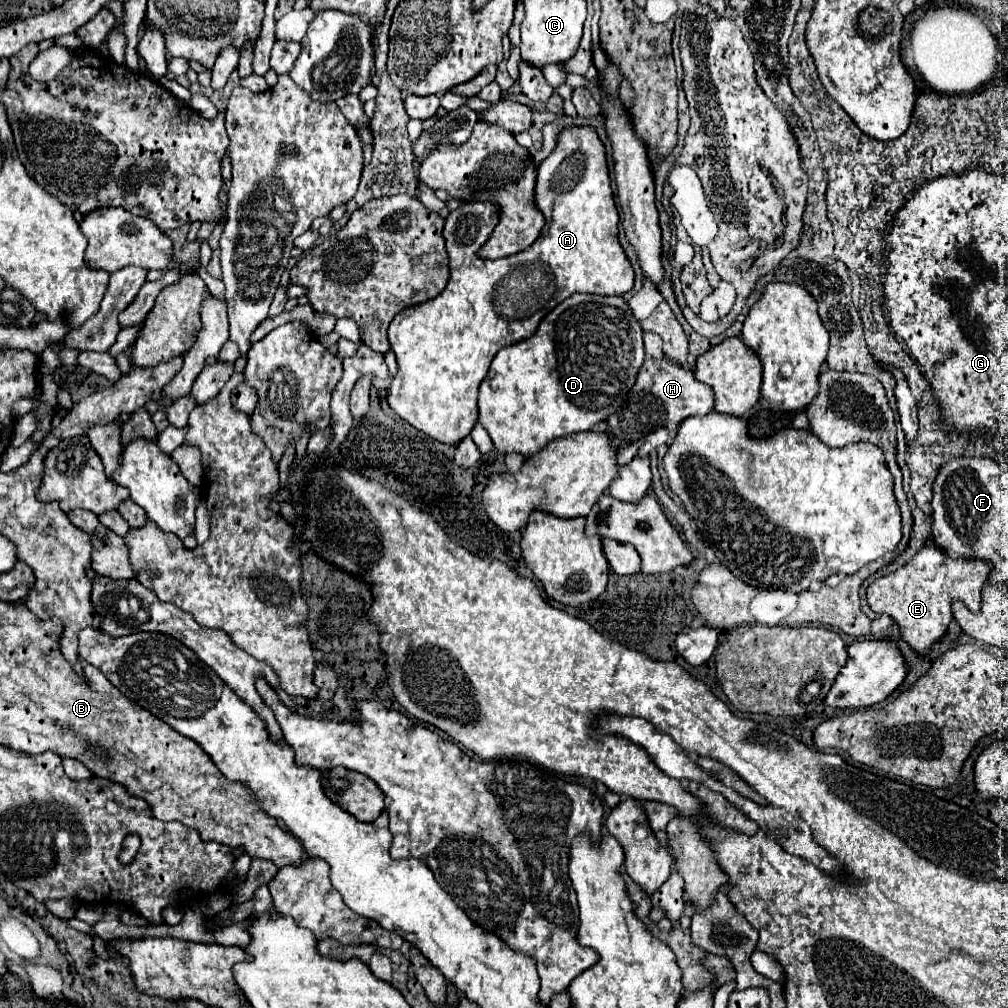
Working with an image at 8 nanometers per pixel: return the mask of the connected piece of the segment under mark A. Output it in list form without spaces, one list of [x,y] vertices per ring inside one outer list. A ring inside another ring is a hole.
[[[571,126],[559,134],[557,148],[537,168],[533,200],[537,210],[545,216],[545,228],[527,250],[497,262],[477,258],[475,252],[485,244],[485,214],[497,214],[499,208],[495,204],[467,202],[447,216],[443,228],[451,270],[447,288],[429,302],[401,310],[389,326],[389,344],[397,358],[397,374],[387,390],[387,404],[403,420],[443,444],[459,444],[477,424],[477,390],[493,356],[501,348],[531,338],[543,316],[575,292],[623,296],[633,288],[635,272],[617,238],[619,216],[611,192],[603,142],[593,128]],[[549,270],[555,276],[557,290],[549,290]],[[507,276],[509,288],[519,292],[515,304],[521,308],[501,308],[501,312],[497,312],[497,284],[501,284]]]

